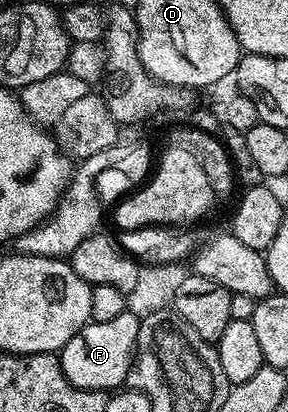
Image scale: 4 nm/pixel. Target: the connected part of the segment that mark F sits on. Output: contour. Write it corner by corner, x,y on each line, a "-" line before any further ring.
125,310
108,322
85,324
75,336
68,338
60,353
62,369
68,382
93,392
121,389
129,381
136,359
139,323
137,315
134,317
130,310

